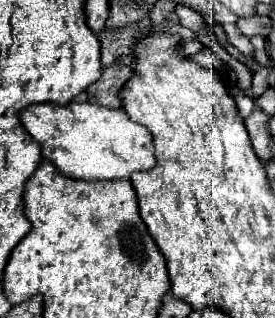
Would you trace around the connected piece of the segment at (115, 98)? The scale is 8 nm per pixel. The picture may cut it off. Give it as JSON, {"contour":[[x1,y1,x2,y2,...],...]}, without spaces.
{"contour":[[110,65,110,67,106,67,104,73,102,73,102,77,86,89,90,101,100,103,104,107,122,109,120,89,124,87,124,83,132,75,134,75,132,67,126,67,126,65]]}

